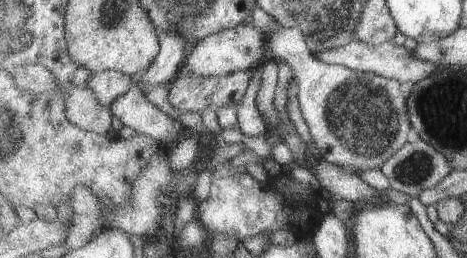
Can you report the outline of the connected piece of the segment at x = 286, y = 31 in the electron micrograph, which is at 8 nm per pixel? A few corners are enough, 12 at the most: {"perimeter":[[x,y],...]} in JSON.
{"perimeter":[[298,28],[268,54],[301,82],[321,158],[363,174],[409,140],[401,82],[315,58]]}

